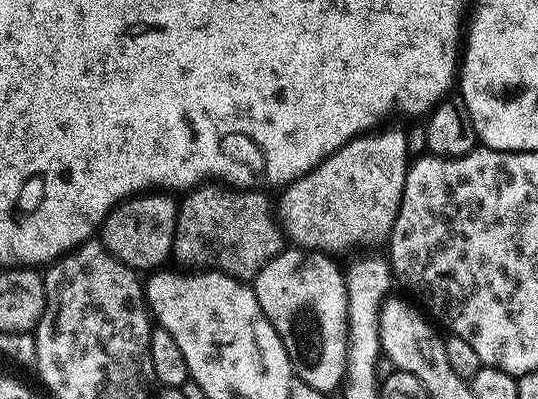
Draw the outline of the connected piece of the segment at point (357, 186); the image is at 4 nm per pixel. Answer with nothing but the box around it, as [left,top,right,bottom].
[275,131,410,255]

